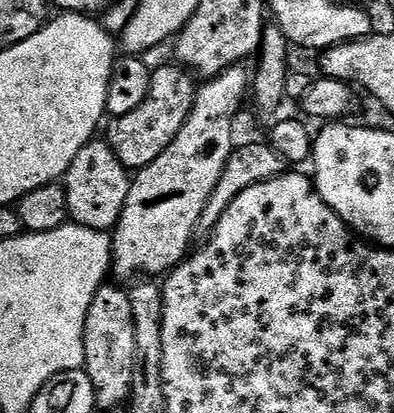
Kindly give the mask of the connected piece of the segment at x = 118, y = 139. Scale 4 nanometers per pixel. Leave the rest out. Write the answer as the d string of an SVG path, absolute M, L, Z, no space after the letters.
M157 66L152 72L152 84L146 101L142 101L142 105L138 105L138 109L125 115L115 116L111 120L112 124L110 124L111 122L107 124L109 127L106 141L110 145L110 149L114 149L118 161L122 161L122 165L128 168L129 172L141 171L143 167L150 165L150 161L162 157L162 153L166 153L170 141L174 141L174 137L178 137L182 125L186 125L186 121L190 117L196 100L198 83L195 83L197 80L194 78L193 72L183 66L175 66L160 68Z

